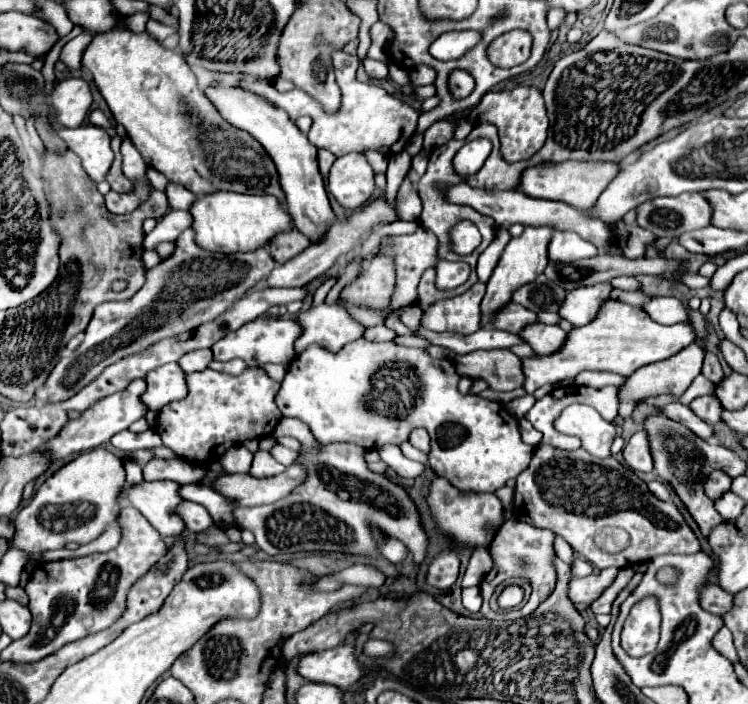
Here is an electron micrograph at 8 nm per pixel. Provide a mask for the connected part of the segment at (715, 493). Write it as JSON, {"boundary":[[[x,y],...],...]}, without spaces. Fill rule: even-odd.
{"boundary":[[[714,470],[712,474],[708,474],[708,478],[704,482],[704,492],[712,500],[716,500],[716,498],[720,498],[720,494],[724,494],[730,488],[730,482],[732,482],[732,478],[728,478],[728,474],[724,474],[722,470]]]}

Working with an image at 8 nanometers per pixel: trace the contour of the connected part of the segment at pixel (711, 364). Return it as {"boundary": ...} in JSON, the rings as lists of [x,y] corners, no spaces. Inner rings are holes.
{"boundary":[[[708,352],[708,354],[706,354],[702,374],[704,374],[710,382],[714,382],[714,380],[718,380],[718,382],[720,382],[720,380],[724,378],[724,372],[722,372],[722,366],[720,366],[720,362],[718,362],[716,354],[712,354],[712,352]]]}

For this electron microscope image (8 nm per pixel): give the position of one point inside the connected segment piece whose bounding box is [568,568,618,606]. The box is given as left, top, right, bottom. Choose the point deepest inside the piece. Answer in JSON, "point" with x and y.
{"point":[582,590]}

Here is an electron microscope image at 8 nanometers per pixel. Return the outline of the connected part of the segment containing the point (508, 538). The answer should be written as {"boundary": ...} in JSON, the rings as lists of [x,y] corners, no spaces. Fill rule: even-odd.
{"boundary":[[[517,519],[506,520],[496,536],[494,536],[490,544],[490,553],[493,559],[493,567],[484,582],[480,584],[482,588],[482,598],[484,598],[484,604],[480,608],[480,612],[486,616],[486,618],[494,618],[494,620],[516,620],[516,618],[522,618],[530,612],[536,610],[538,604],[542,604],[550,592],[554,590],[556,586],[556,566],[554,566],[554,532],[550,530],[544,530],[544,528],[534,528],[530,524],[524,524]],[[510,578],[526,578],[530,580],[530,586],[532,586],[532,594],[530,594],[530,600],[520,608],[520,610],[510,610],[510,612],[492,612],[490,606],[488,606],[488,600],[490,600],[490,594],[494,590],[494,586],[510,580]]]}

